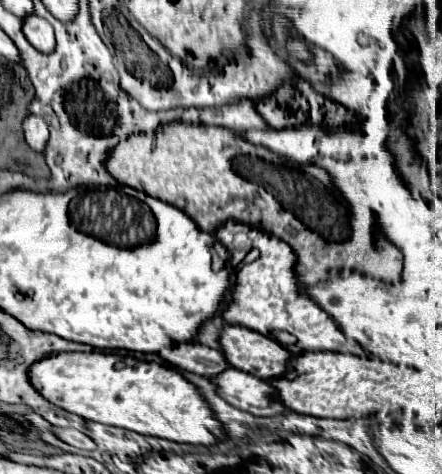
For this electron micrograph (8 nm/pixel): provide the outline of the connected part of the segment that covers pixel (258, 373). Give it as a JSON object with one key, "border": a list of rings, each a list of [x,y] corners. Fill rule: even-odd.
{"border":[[[225,325],[219,335],[219,345],[221,345],[221,351],[229,365],[233,365],[235,369],[241,369],[245,373],[251,373],[259,379],[265,379],[265,381],[283,375],[287,371],[287,365],[291,359],[291,353],[287,349],[283,349],[277,341],[273,341],[257,331],[251,331],[247,327],[241,327],[241,325]]]}

